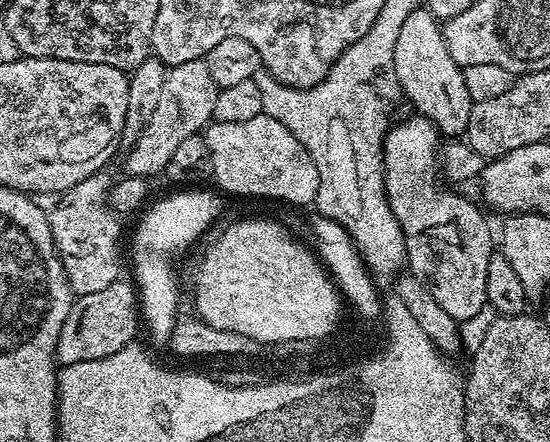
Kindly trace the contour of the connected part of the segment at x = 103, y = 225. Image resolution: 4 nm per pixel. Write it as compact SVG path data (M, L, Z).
M102 170L91 174L82 184L60 193L57 205L48 209L49 225L57 255L65 267L65 276L77 296L96 294L111 286L111 282L122 279L123 240L118 213L111 207L111 189L114 177Z

